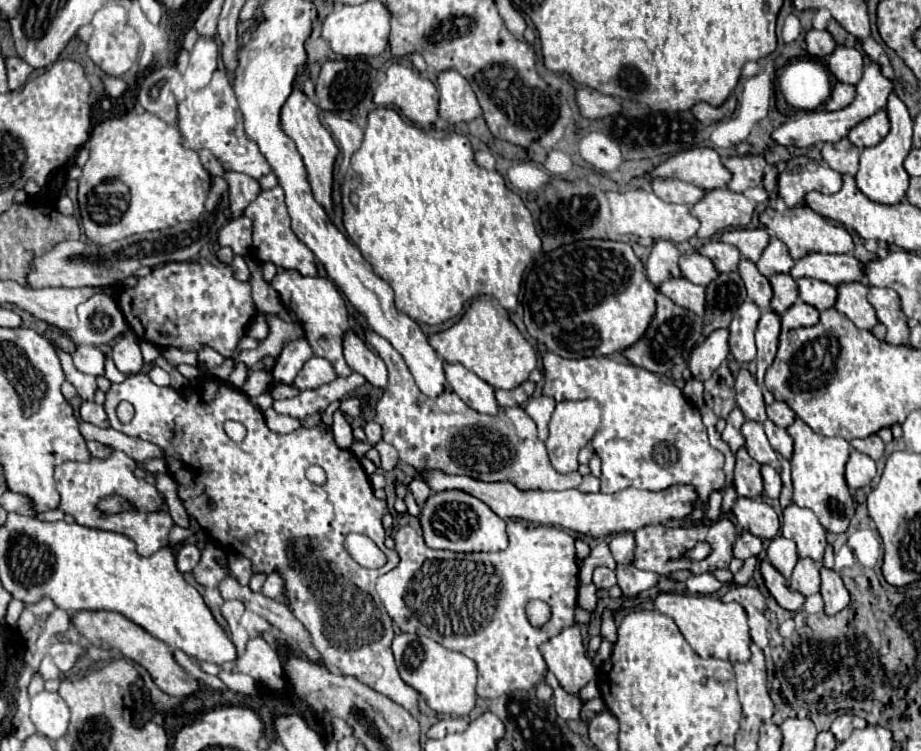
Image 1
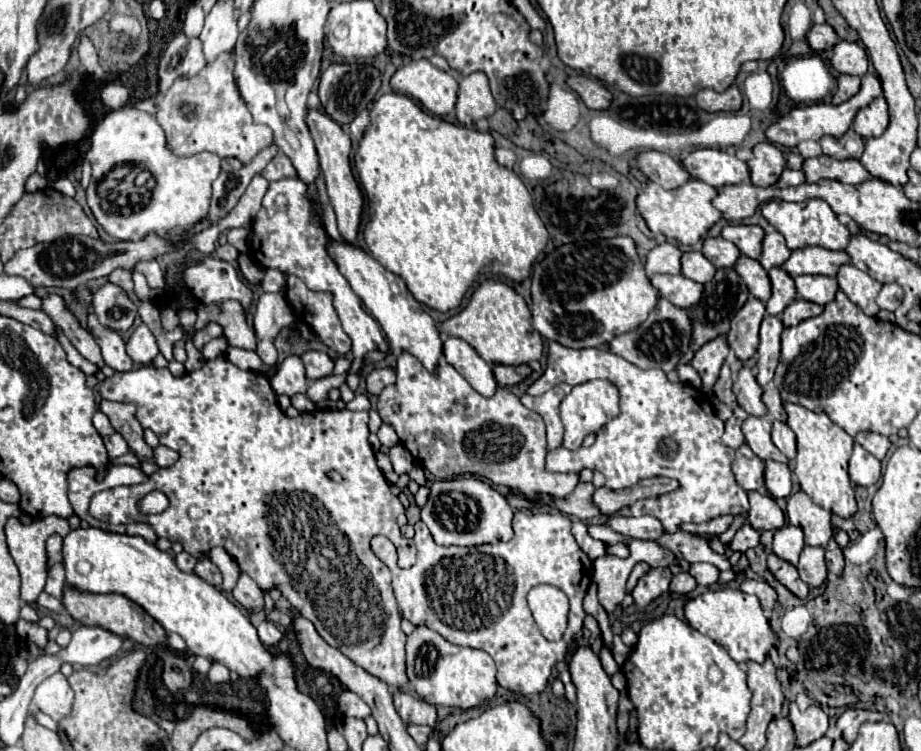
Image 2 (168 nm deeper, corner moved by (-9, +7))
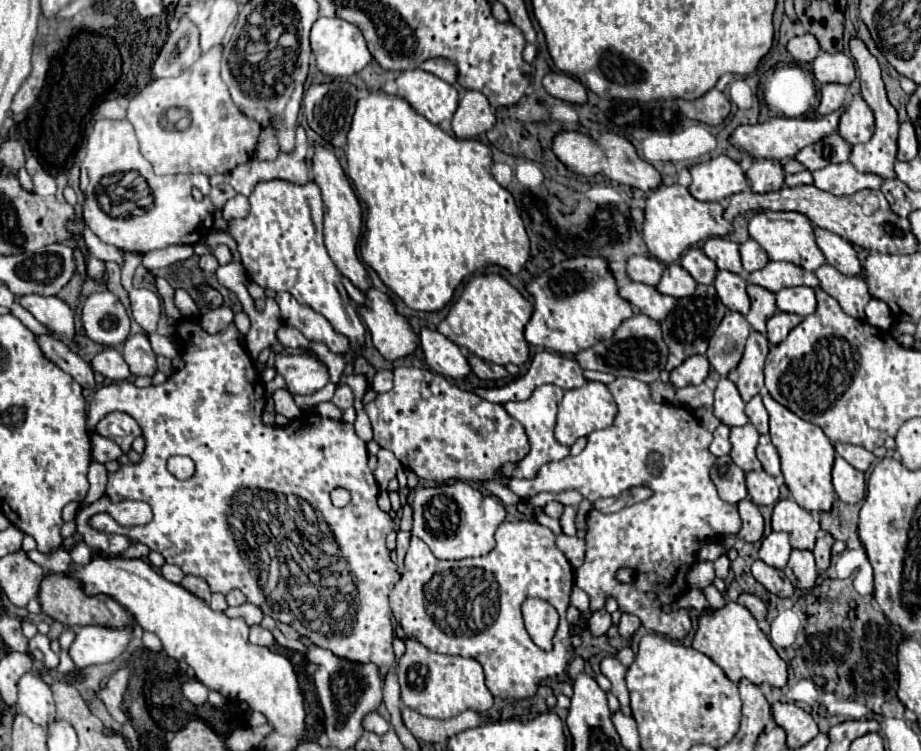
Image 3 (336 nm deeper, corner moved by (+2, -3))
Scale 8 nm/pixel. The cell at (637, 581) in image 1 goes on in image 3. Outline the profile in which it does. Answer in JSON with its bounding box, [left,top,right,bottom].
[619,614,641,638]

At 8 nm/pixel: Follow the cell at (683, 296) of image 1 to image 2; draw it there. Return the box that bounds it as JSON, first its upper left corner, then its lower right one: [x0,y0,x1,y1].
[650,274,702,308]

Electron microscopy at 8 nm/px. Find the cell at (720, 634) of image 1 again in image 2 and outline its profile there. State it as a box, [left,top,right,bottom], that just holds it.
[686,588,776,664]

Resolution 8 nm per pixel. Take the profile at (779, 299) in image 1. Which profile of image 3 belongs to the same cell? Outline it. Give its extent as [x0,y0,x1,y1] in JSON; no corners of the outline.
[747,284,777,334]

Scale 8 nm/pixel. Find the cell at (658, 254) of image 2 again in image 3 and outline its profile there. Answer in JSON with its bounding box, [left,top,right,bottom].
[627,256,665,286]

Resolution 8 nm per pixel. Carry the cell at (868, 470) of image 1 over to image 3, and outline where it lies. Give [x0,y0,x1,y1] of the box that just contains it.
[833,456,865,502]

